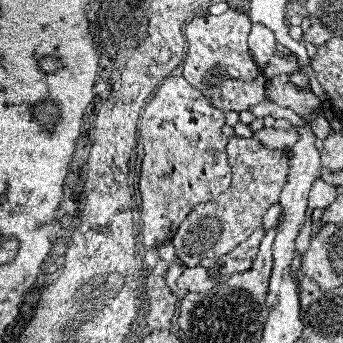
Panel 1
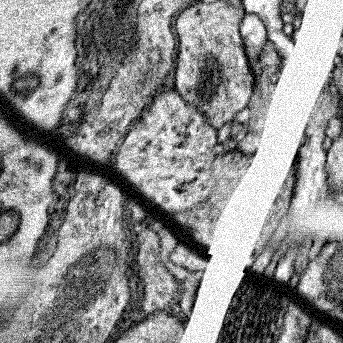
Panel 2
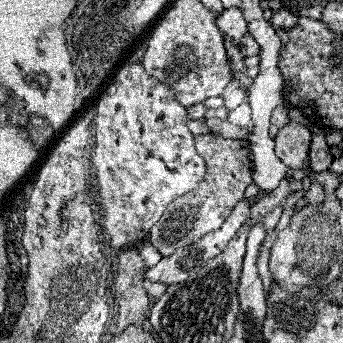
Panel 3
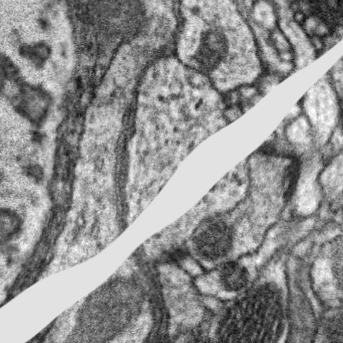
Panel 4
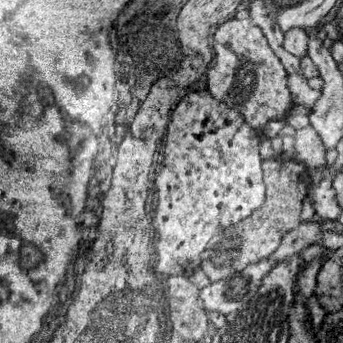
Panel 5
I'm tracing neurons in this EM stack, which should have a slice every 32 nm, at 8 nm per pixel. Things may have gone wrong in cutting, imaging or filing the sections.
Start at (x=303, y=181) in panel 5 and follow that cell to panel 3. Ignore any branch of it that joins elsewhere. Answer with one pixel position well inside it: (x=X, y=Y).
(x=189, y=218)

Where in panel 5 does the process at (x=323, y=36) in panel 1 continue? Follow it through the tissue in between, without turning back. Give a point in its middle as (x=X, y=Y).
(x=342, y=54)

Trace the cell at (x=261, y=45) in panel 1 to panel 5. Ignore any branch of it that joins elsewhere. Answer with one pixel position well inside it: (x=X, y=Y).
(x=296, y=40)

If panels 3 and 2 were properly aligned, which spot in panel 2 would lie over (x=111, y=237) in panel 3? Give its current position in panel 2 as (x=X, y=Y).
(x=131, y=214)

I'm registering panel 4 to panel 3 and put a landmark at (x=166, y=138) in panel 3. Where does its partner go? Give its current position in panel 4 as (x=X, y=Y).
(x=201, y=124)

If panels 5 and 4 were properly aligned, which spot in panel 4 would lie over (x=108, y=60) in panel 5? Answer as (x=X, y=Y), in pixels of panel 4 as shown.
(x=67, y=29)

